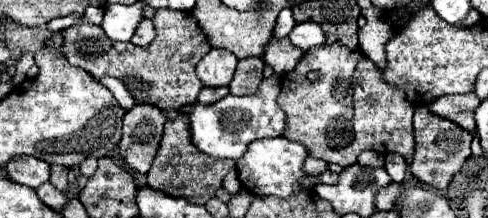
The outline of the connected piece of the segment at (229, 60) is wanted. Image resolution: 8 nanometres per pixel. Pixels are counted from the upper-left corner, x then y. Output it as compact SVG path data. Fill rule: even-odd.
M212 48L196 66L196 74L202 80L204 86L228 86L234 70L236 70L238 58L224 50L224 48Z

